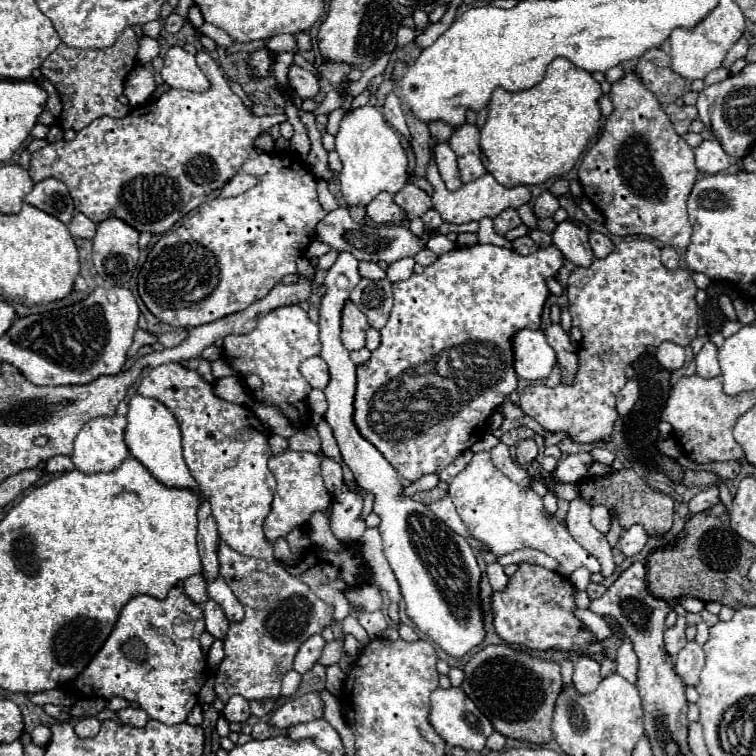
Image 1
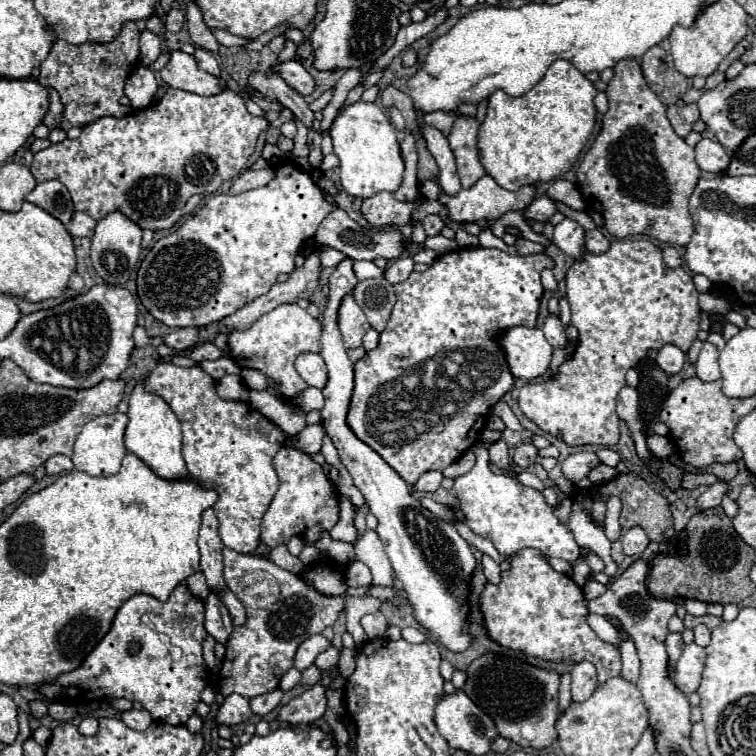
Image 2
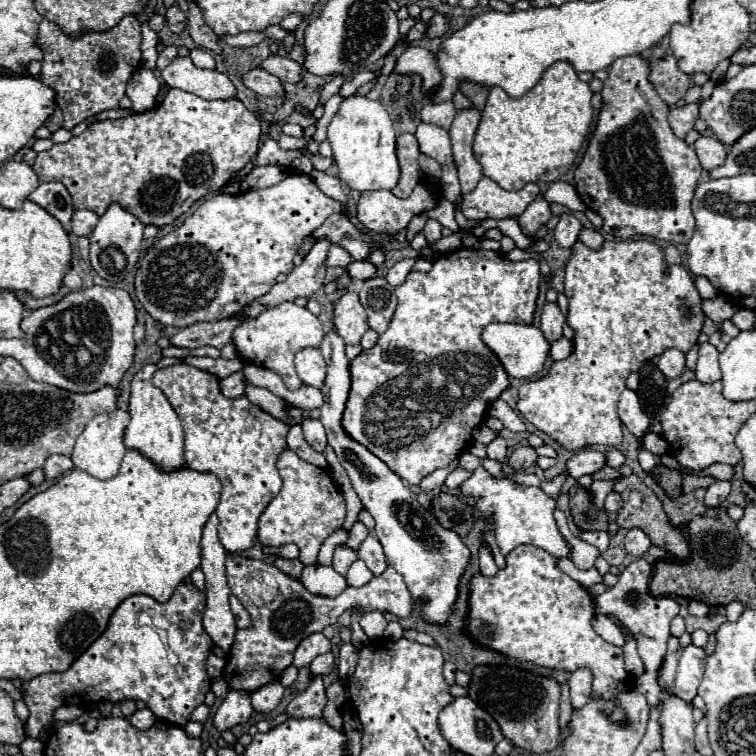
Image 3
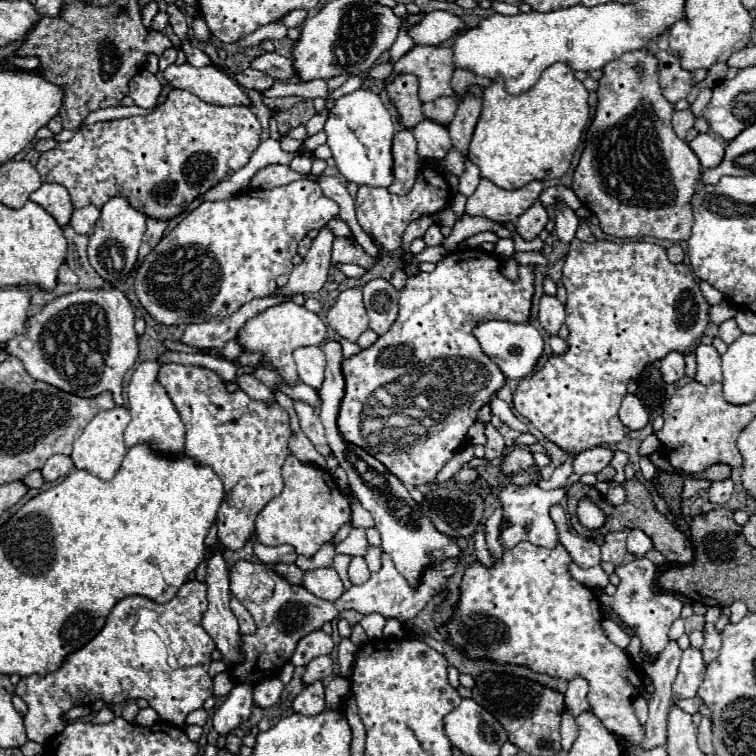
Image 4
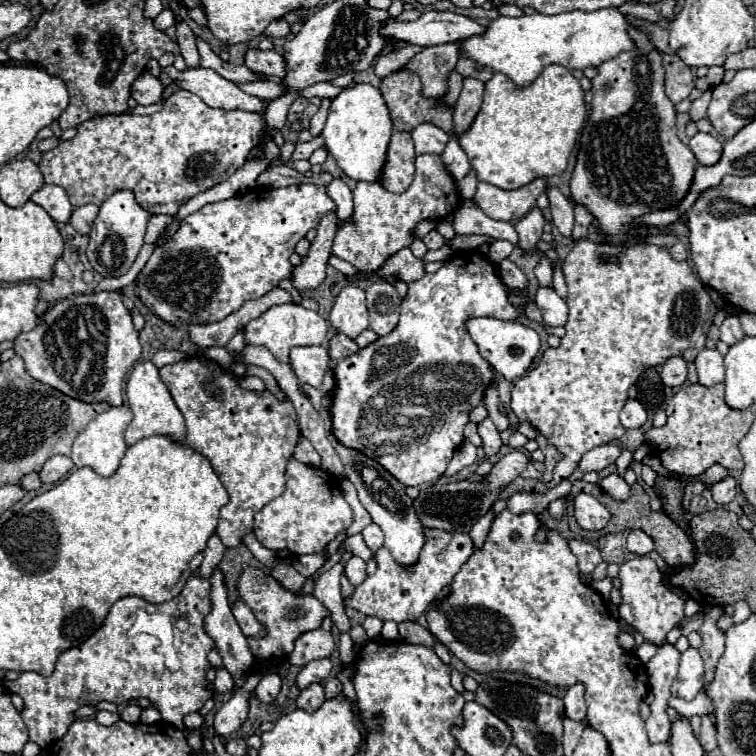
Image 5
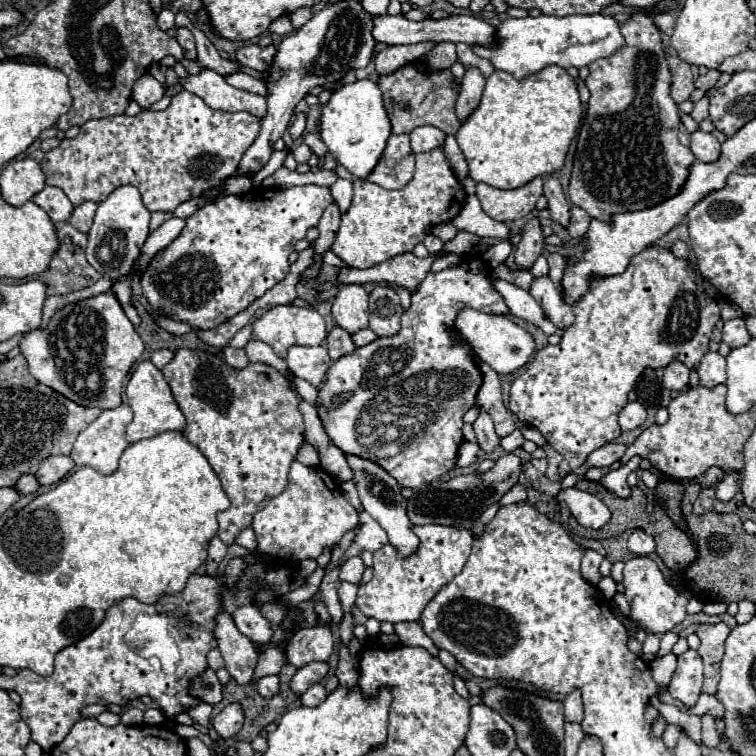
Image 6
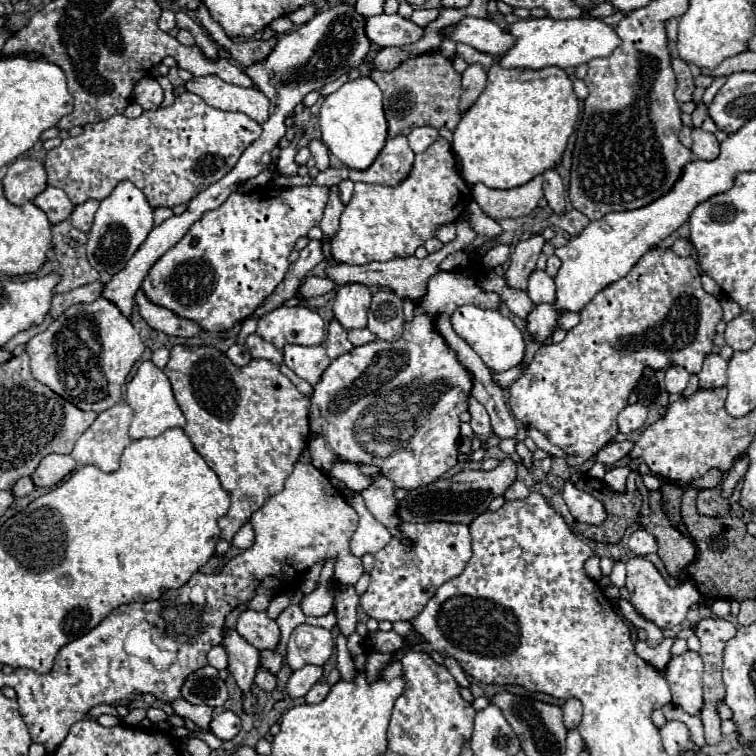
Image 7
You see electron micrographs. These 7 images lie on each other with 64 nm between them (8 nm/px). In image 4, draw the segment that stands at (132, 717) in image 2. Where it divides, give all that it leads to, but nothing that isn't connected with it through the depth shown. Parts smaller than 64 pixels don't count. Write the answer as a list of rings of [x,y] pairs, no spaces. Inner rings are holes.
[[[144,708],[136,716],[136,724],[140,724],[140,726],[152,726],[156,720],[158,720],[158,714],[152,708]]]

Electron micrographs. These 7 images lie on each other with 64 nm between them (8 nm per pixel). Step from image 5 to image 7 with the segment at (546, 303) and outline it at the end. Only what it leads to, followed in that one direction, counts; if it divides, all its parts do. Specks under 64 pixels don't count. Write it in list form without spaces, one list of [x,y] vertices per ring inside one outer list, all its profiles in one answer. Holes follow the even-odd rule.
[[[534,270],[528,278],[528,296],[532,298],[534,304],[552,304],[556,300],[556,286],[554,280],[542,272],[542,270]],[[564,310],[564,312],[560,312],[560,316],[558,316],[558,326],[560,328],[564,328],[564,330],[570,330],[570,328],[574,328],[576,324],[578,324],[578,314],[576,312],[568,312],[568,310]]]

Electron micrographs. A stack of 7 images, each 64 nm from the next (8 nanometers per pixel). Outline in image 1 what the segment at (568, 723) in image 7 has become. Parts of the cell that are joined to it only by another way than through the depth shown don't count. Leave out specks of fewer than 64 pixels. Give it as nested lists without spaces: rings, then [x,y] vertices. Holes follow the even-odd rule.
[[[578,656],[576,666],[574,666],[574,686],[580,694],[594,692],[596,686],[600,684],[600,664],[592,660],[590,656]]]

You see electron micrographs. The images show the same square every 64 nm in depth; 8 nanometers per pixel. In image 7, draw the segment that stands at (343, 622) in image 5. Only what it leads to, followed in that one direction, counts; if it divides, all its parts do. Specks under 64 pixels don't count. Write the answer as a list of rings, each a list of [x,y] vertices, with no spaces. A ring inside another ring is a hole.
[[[354,494],[350,498],[350,504],[354,506],[354,510],[360,516],[358,528],[350,540],[350,552],[354,556],[364,556],[364,554],[376,554],[380,548],[384,548],[390,542],[390,532],[368,512],[368,508],[364,506],[362,498],[358,494]]]

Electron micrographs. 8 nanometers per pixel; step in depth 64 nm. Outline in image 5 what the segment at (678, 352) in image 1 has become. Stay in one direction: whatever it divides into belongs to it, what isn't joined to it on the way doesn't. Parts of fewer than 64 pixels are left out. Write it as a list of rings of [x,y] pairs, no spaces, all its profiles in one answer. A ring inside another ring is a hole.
[[[672,356],[662,364],[662,382],[666,386],[682,386],[686,380],[686,360],[680,356]]]

